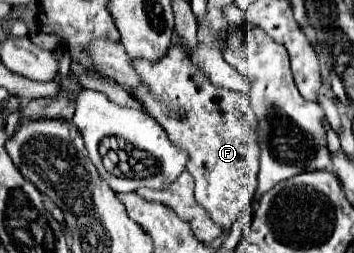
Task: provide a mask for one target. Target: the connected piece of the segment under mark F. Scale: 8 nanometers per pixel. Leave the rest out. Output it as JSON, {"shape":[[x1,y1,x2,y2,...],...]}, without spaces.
{"shape":[[176,42,168,48,160,62,148,62,144,58,132,58,132,68,140,74,140,86,132,88,132,96,138,104,152,116,164,130,168,130,168,138,182,150,188,152,188,172,196,180,196,200,202,208,208,210,210,218,222,228,230,228,244,206,252,200,256,192,256,176,260,168,260,146,256,138,256,114,248,106,248,96,242,92,234,92,228,88,214,86,200,68,190,60,184,44]]}

